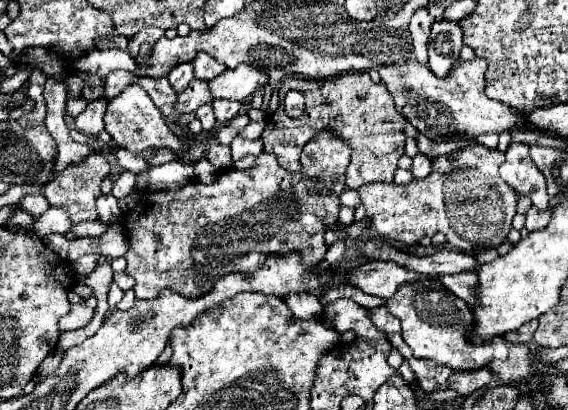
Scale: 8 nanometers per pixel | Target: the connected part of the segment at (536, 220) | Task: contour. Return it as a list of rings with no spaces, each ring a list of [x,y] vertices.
[[[531,207],[527,211],[527,223],[525,223],[525,229],[527,231],[539,231],[539,229],[545,229],[545,225],[549,223],[551,219],[551,209],[547,211],[539,211],[535,207]]]

